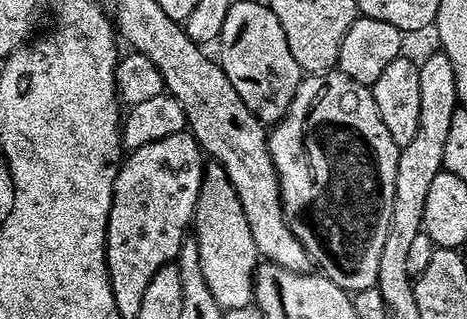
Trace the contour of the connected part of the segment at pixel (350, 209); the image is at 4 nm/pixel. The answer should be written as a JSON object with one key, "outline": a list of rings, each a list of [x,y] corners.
{"outline":[[[337,69],[325,71],[322,75],[307,74],[296,89],[294,100],[287,109],[285,117],[273,124],[268,138],[270,156],[282,190],[282,211],[290,222],[294,236],[304,245],[317,270],[327,275],[336,285],[340,285],[340,289],[351,293],[375,286],[380,273],[380,252],[384,249],[384,237],[388,237],[388,225],[392,221],[392,197],[396,193],[396,161],[400,148],[396,145],[396,141],[392,141],[392,133],[388,133],[388,125],[384,125],[380,117],[380,109],[376,109],[373,90],[352,81],[352,77],[348,77],[343,71]]]}

